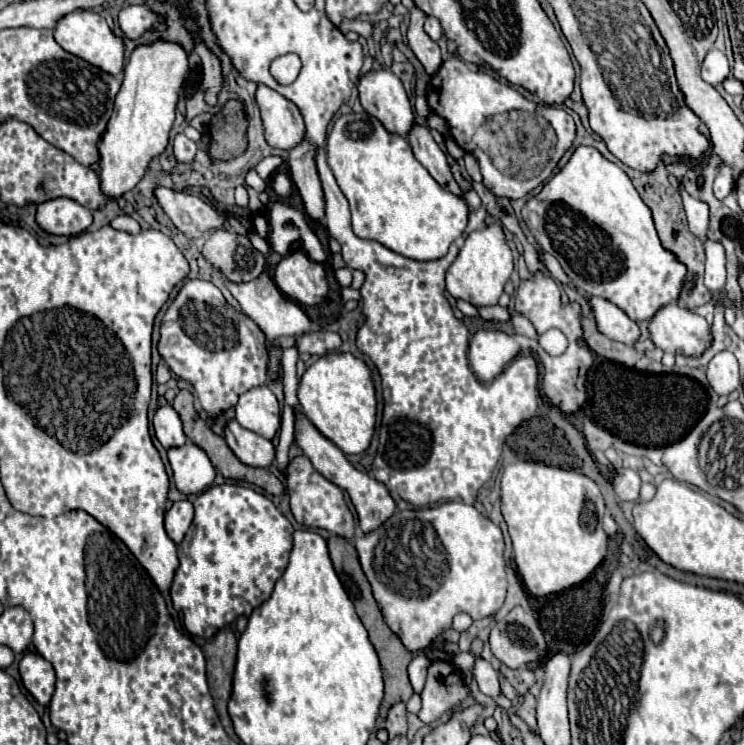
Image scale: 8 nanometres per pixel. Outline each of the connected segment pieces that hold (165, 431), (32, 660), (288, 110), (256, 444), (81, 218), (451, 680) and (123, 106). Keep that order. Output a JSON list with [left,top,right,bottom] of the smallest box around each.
[[154,404,186,448],[20,652,54,706],[256,84,304,150],[224,420,276,468],[36,198,92,236],[418,660,470,724],[100,42,188,196]]

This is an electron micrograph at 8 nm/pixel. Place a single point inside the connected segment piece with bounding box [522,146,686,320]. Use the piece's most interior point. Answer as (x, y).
(603, 235)

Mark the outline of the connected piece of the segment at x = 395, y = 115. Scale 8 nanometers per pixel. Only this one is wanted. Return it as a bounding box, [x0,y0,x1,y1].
[358,68,414,136]

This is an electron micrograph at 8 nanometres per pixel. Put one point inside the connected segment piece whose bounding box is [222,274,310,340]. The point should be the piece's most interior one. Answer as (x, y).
(260, 299)

